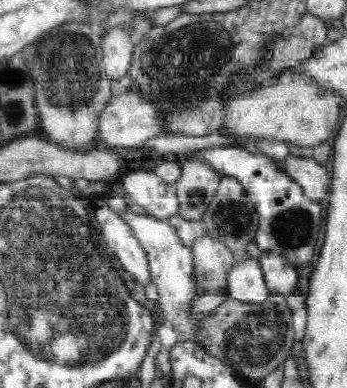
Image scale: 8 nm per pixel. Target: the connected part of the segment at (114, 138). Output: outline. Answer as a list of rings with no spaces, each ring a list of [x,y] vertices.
[[[122,90],[118,96],[112,96],[109,105],[98,113],[100,117],[100,137],[111,147],[137,148],[147,141],[165,135],[165,125],[162,125],[161,114],[156,111],[156,105],[149,104],[138,93]]]

